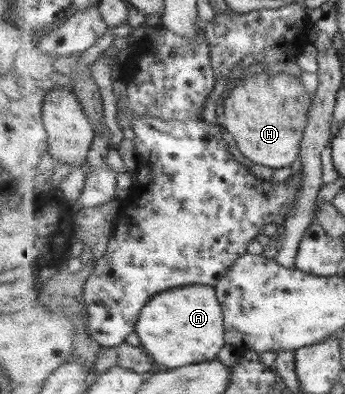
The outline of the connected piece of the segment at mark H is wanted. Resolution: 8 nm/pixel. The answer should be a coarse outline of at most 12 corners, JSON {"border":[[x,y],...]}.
{"border":[[254,73],[222,125],[251,162],[300,157],[313,99],[300,78]]}

